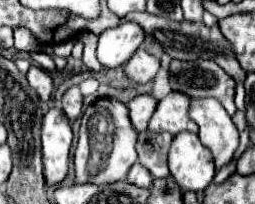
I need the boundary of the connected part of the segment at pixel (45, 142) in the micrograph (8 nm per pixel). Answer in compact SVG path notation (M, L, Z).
M50 108L42 118L42 164L46 184L58 184L68 174L72 128L62 110Z

